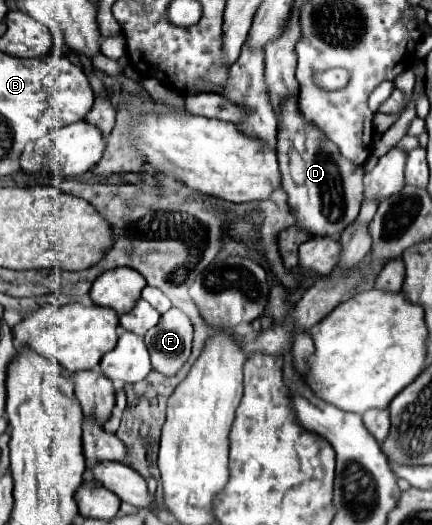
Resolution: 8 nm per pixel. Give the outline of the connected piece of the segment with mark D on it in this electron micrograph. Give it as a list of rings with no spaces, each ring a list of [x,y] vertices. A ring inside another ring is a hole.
[[[295,95],[283,99],[279,109],[277,157],[283,173],[283,189],[289,195],[287,203],[295,213],[297,225],[311,235],[339,235],[359,215],[365,171],[347,161],[317,125],[305,121]]]

